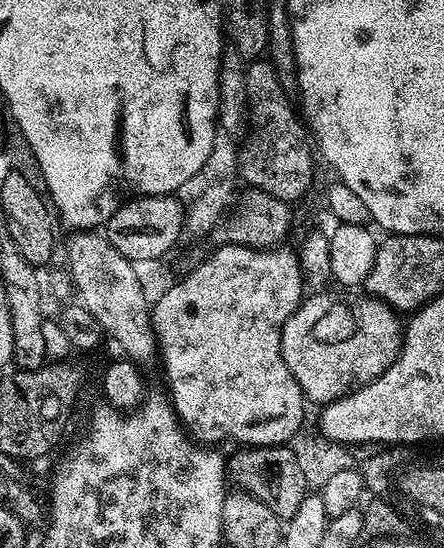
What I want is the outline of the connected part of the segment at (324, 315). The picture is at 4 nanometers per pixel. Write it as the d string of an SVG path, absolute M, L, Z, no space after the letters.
M316 294L305 297L298 309L290 315L284 325L280 347L286 368L300 385L309 403L327 404L353 394L358 388L370 384L380 378L394 364L400 355L402 341L402 322L399 322L397 311L384 302L371 296L363 296L357 302L343 302L340 298L331 298L328 294Z

